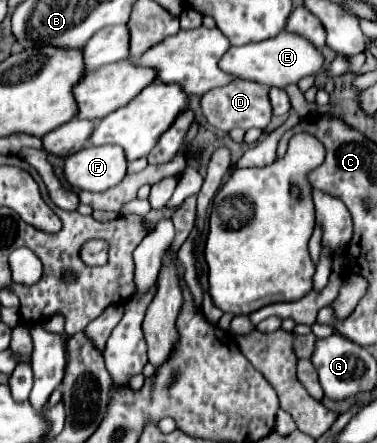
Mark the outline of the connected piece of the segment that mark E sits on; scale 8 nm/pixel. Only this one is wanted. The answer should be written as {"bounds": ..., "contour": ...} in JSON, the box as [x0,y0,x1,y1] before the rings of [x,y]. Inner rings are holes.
{"bounds":[220,31,324,87],"contour":[[[282,31],[276,37],[250,43],[244,47],[230,47],[228,53],[220,59],[220,69],[238,77],[256,83],[264,83],[268,87],[286,87],[288,83],[298,83],[306,75],[316,75],[324,63],[322,53],[308,43],[304,37]]]}

